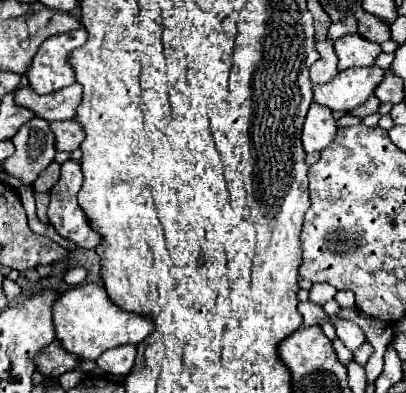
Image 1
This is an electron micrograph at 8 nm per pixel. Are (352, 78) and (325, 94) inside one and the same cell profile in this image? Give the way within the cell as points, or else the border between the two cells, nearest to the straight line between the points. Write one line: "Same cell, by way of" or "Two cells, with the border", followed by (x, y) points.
Same cell, by way of (354, 89)

